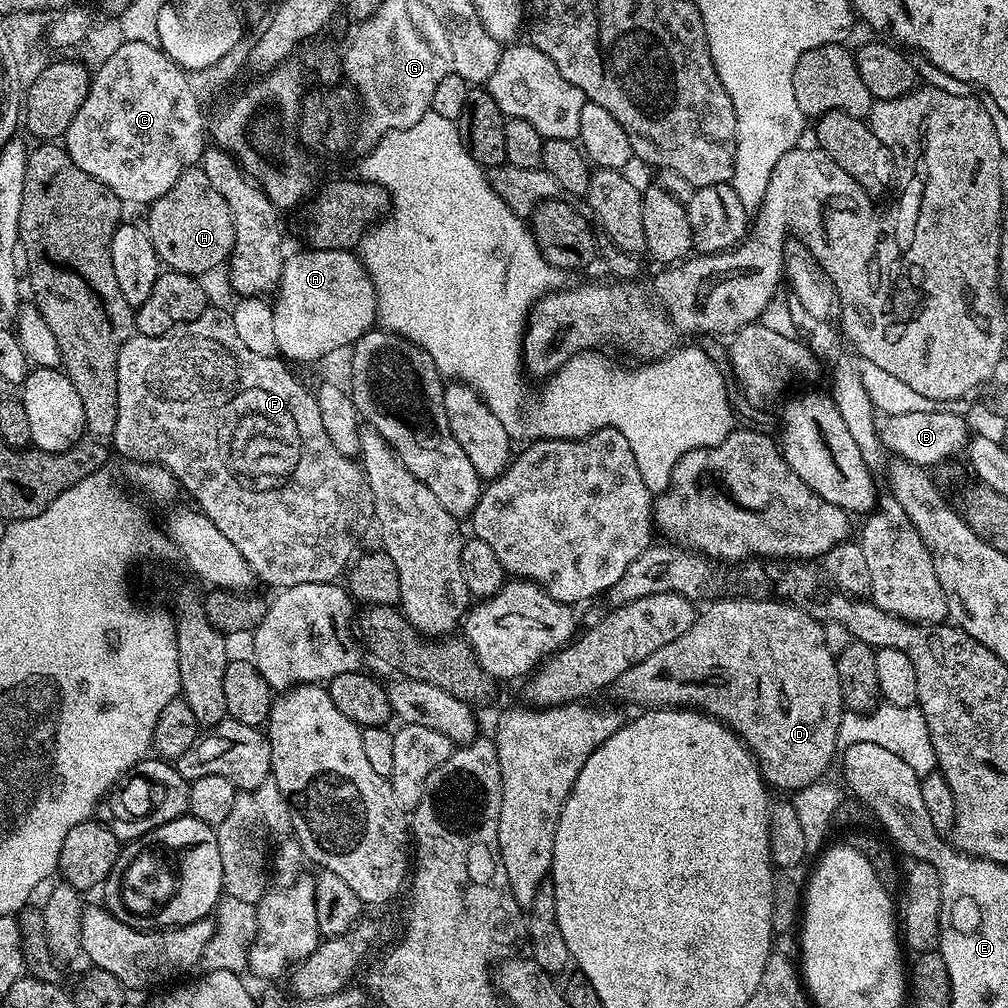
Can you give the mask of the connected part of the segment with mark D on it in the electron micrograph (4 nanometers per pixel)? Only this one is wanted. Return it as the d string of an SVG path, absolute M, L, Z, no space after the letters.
M717 598L707 605L708 608L697 615L696 620L674 642L666 642L659 650L654 650L650 658L642 658L622 678L618 678L611 686L611 695L614 694L620 700L625 700L628 704L637 704L637 709L651 710L653 708L690 708L704 713L705 716L712 716L719 720L721 724L727 724L737 736L743 740L748 751L756 757L756 763L760 765L760 772L764 775L765 781L773 789L785 788L788 794L795 794L804 787L819 781L824 771L832 762L832 755L838 752L836 739L840 729L840 718L844 715L843 696L840 693L838 670L836 669L836 657L830 650L826 650L826 638L824 637L824 626L821 621L815 620L810 614L806 614L803 608L795 608L793 604L781 602L776 598L748 598L752 600L724 600Z

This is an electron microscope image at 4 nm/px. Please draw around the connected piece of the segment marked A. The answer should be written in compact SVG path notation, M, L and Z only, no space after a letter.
M307 250L297 256L289 255L280 275L276 305L272 308L272 332L276 335L275 351L285 361L320 360L339 348L351 349L357 340L373 331L377 323L376 291L370 274L364 269L364 261L352 250Z

